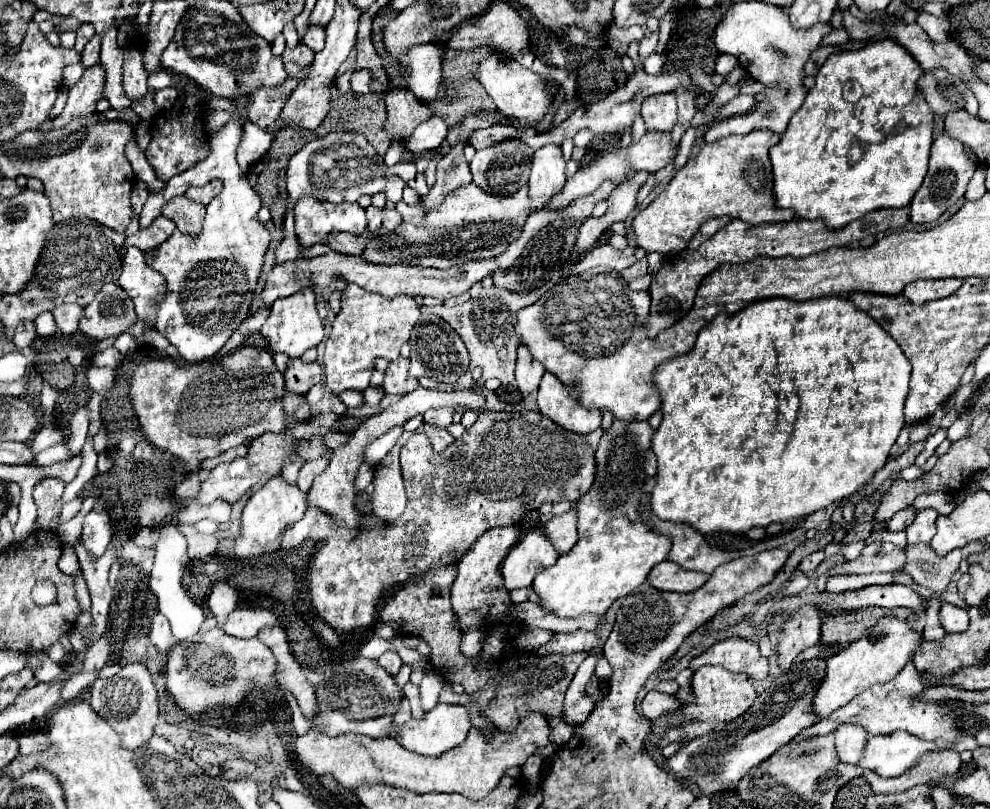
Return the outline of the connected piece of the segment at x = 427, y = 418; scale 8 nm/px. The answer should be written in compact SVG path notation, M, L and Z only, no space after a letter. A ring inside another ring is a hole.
M438 409L438 411L428 411L424 417L424 423L432 423L432 425L447 427L452 423L452 413L454 409Z

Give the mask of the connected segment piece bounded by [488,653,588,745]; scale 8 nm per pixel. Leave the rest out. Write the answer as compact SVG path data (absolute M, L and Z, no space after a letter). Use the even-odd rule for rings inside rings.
M572 653L572 655L544 655L536 657L530 661L526 667L506 673L500 677L500 685L496 689L496 697L490 703L490 719L500 731L514 731L518 723L528 715L528 713L542 713L548 719L550 725L550 741L556 745L564 745L572 737L572 727L562 721L562 703L564 703L564 693L578 669L578 665L588 657L588 653Z

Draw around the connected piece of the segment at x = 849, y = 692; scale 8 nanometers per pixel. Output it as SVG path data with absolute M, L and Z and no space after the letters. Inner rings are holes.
M884 617L872 629L864 633L862 639L850 643L844 651L830 657L826 663L826 675L812 699L812 713L818 719L826 719L832 711L846 705L852 697L862 693L866 687L874 683L888 683L902 671L906 661L914 655L914 651L922 645L922 635L912 631L906 621L896 617Z

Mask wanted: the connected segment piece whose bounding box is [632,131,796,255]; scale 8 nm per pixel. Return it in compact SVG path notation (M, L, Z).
M754 131L748 135L730 135L720 139L718 143L706 143L698 157L690 159L686 167L682 167L674 179L668 183L668 187L646 207L642 209L634 223L632 233L636 235L638 247L646 249L646 253L662 253L662 255L678 255L684 251L690 243L690 239L696 235L702 223L714 217L740 217L742 221L750 225L762 225L762 223L782 223L792 221L796 215L790 209L780 209L774 203L774 173L768 157L768 149L774 147L780 141L780 135L770 131Z

